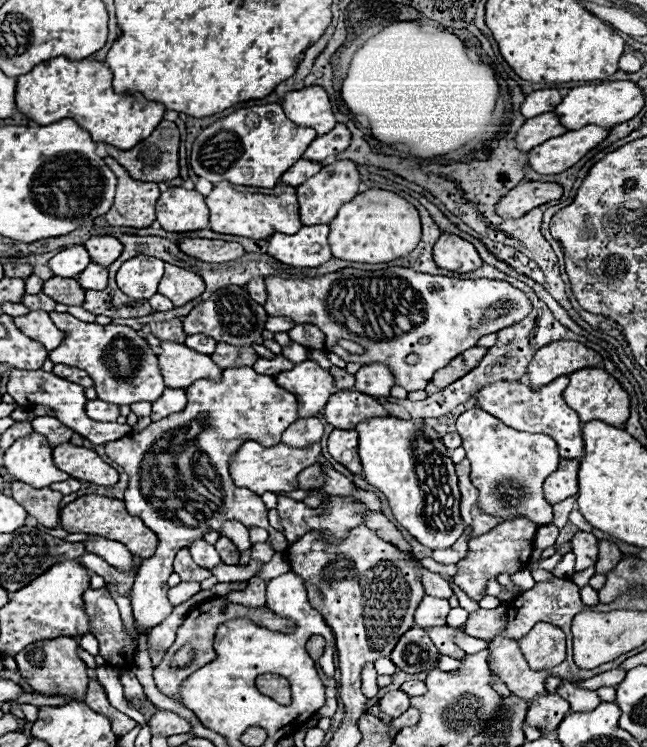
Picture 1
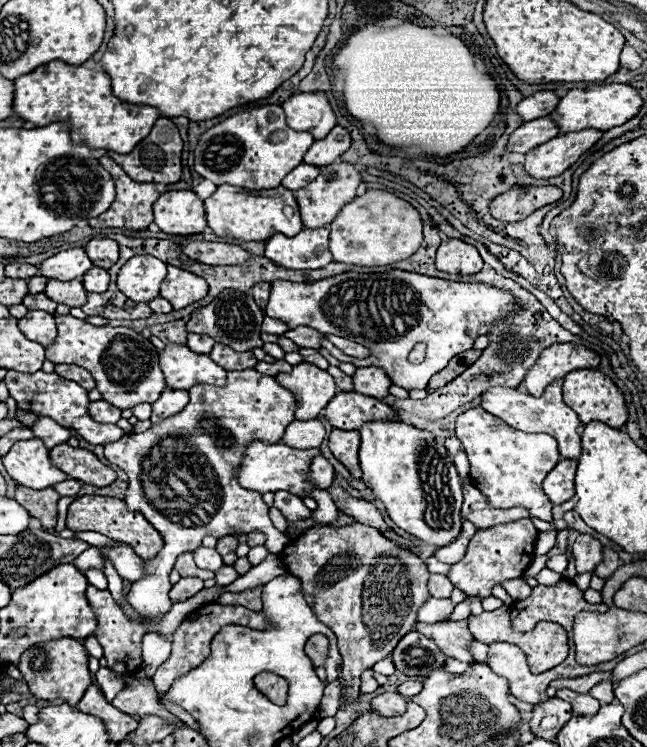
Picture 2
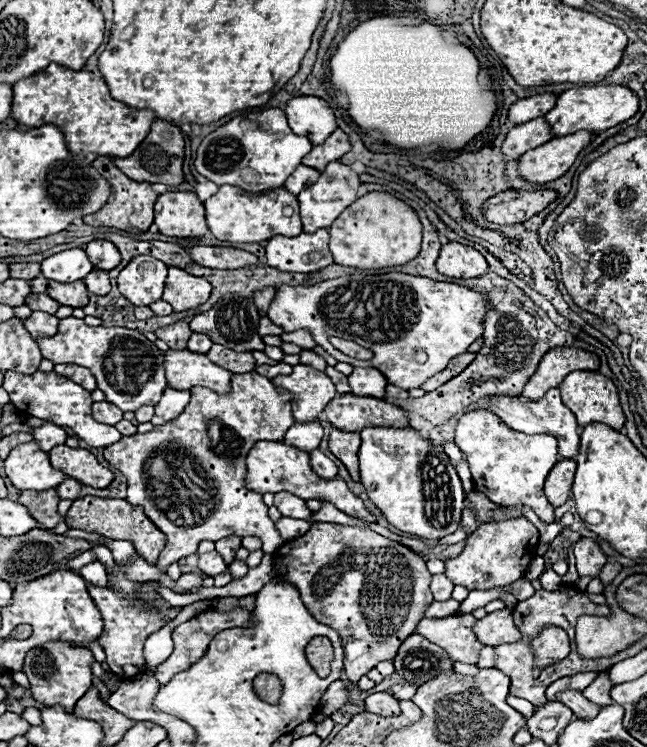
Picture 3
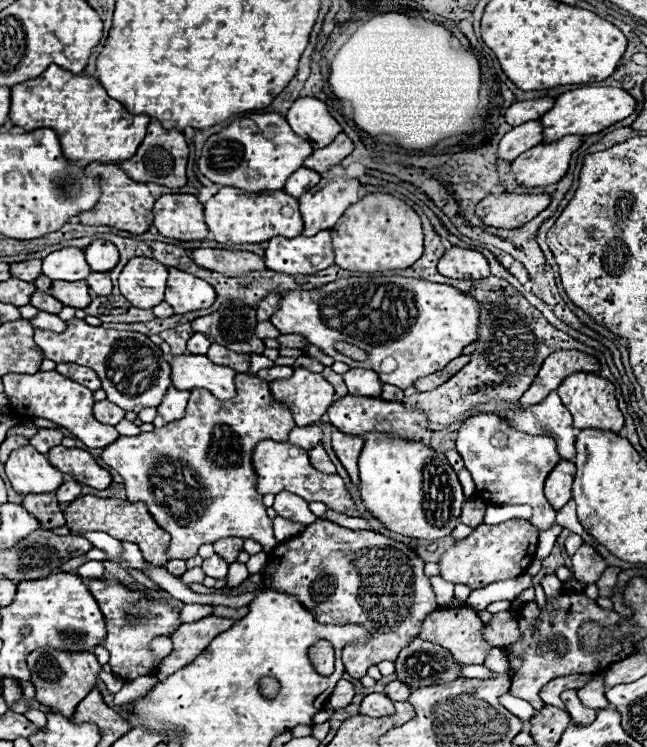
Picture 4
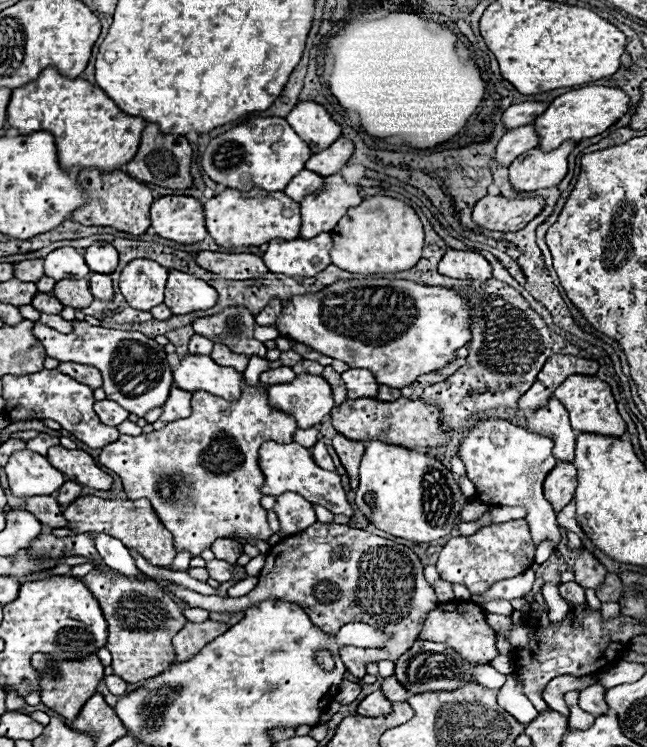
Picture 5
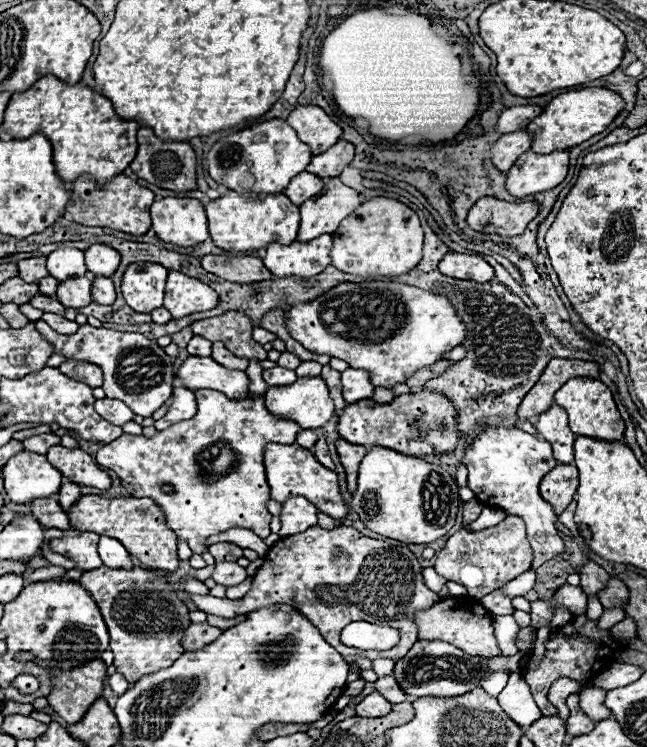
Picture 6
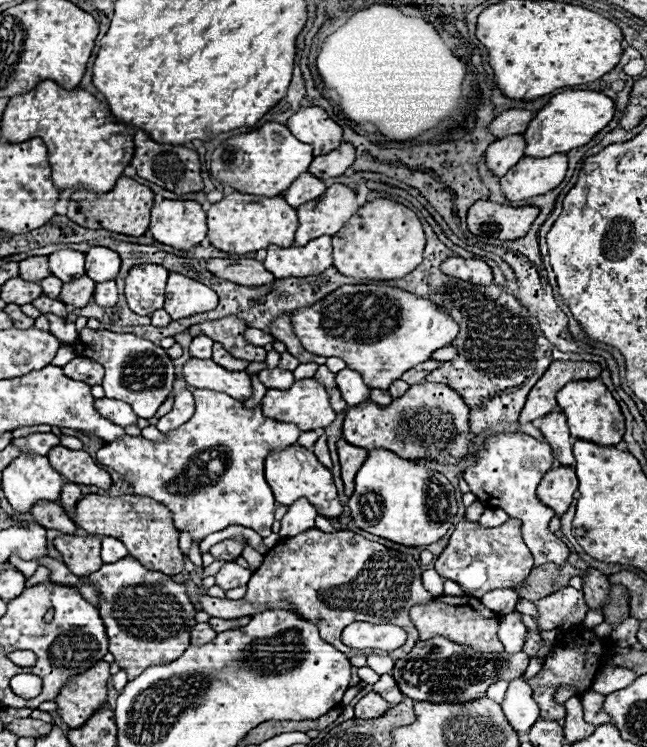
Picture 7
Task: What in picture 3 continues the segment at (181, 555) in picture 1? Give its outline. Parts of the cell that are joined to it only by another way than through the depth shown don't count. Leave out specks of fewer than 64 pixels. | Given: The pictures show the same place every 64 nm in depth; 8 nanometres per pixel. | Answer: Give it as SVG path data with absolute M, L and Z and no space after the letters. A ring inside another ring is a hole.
M192 554L192 556L186 556L186 558L180 558L178 560L178 564L180 564L180 570L186 574L186 572L198 572L202 578L206 578L206 574L202 574L200 570L198 570L198 554Z

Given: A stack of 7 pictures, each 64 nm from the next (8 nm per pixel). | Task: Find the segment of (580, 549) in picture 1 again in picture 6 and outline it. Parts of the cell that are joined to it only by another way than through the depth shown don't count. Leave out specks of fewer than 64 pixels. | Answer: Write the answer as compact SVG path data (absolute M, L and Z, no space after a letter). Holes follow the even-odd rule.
M592 560L582 564L578 574L580 574L580 586L586 594L598 594L600 590L604 590L604 586L608 584L606 580L610 578L610 574Z

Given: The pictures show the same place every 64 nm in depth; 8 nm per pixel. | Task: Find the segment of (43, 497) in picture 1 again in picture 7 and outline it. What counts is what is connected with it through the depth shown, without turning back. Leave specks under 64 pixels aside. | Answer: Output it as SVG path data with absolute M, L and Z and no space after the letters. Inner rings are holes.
M46 500L36 502L32 506L32 516L40 526L60 530L62 534L74 534L78 530L58 502L46 502Z

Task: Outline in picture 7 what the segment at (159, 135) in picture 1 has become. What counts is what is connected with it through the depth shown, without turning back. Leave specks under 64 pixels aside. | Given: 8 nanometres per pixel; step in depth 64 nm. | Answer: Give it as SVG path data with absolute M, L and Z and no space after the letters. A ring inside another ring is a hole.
M138 130L134 136L136 152L132 158L132 166L136 168L140 178L146 178L170 192L176 194L188 194L188 192L200 192L202 178L200 178L200 160L198 154L186 146L172 146L172 144L156 144L144 130Z

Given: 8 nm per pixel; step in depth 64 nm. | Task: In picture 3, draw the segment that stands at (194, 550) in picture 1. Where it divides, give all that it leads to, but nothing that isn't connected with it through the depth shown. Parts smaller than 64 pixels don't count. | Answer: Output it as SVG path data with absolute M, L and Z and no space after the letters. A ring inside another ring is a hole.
M206 552L206 554L198 556L198 568L202 572L206 572L208 576L216 576L216 574L220 574L220 572L226 570L226 564L224 564L224 560L222 560L220 554Z

